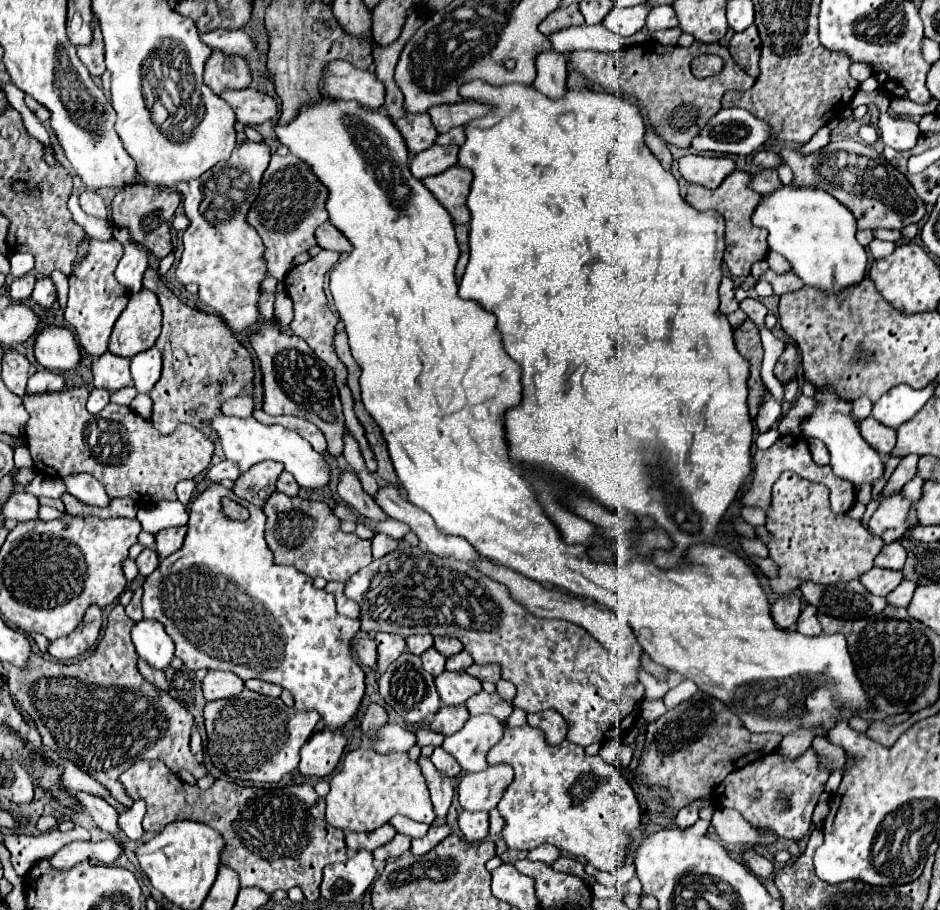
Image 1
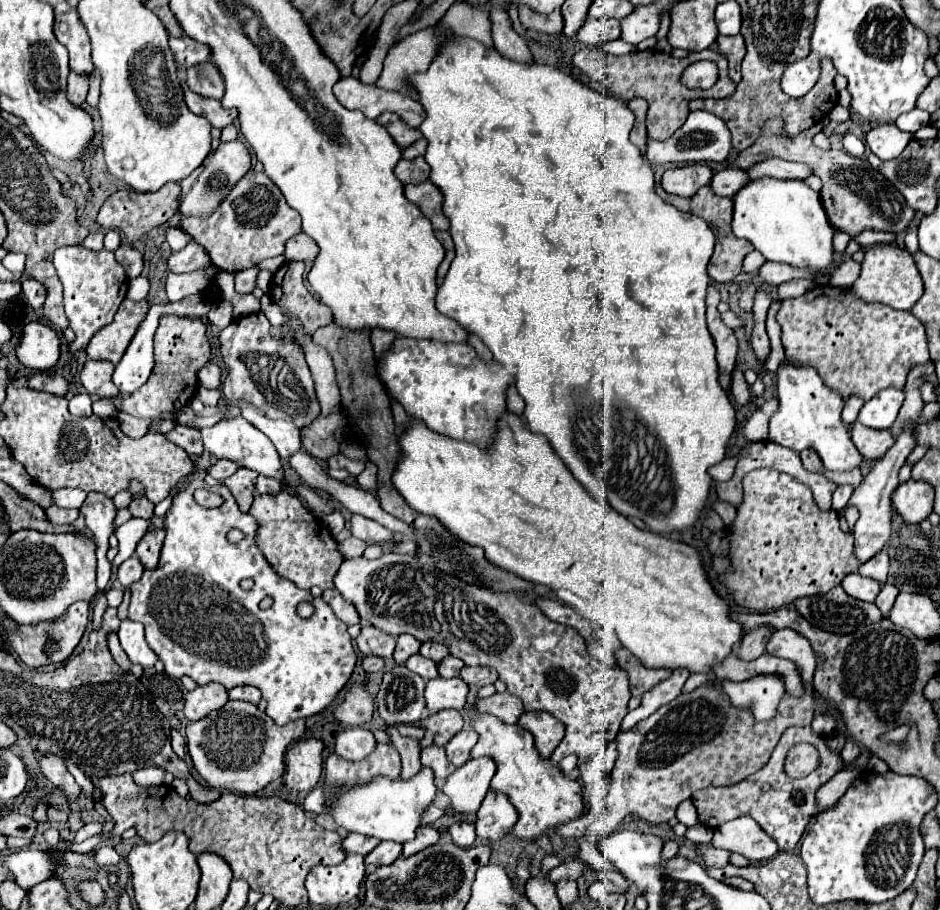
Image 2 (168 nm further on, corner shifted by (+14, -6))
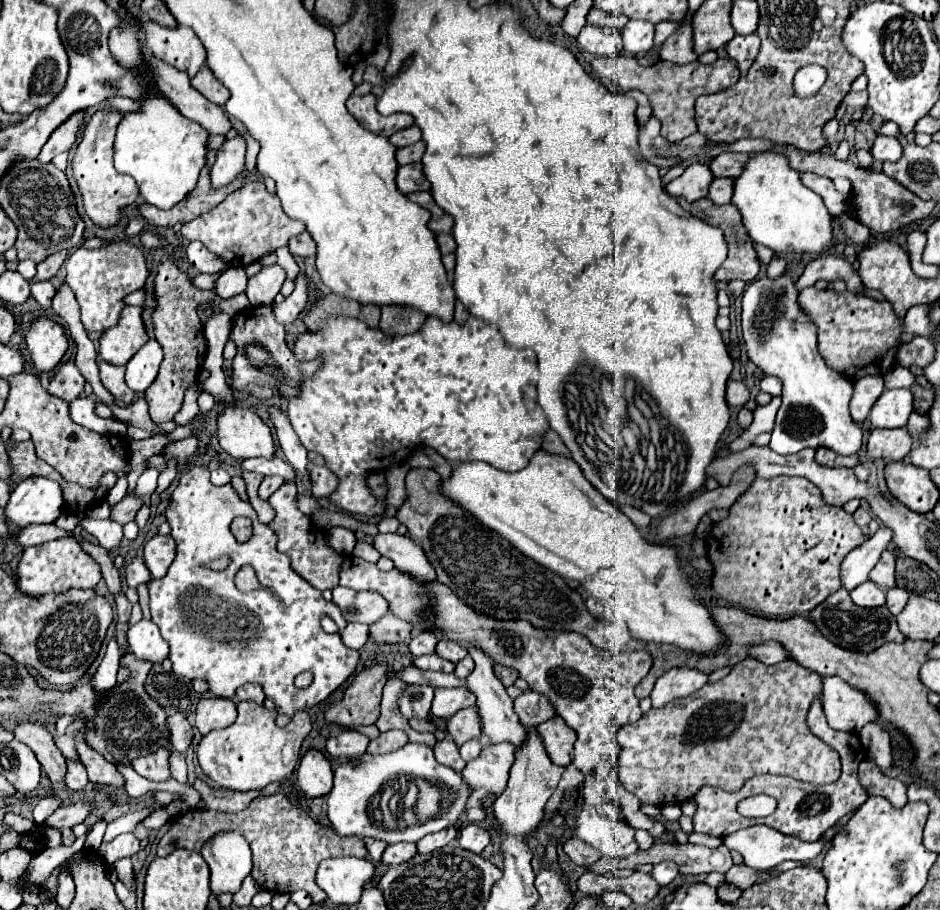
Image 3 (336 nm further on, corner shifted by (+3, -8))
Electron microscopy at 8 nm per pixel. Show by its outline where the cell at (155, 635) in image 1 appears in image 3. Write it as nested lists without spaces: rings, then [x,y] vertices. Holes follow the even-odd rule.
[[[141,620],[135,626],[131,626],[127,638],[129,638],[129,650],[141,660],[161,664],[169,654],[167,642],[161,638],[159,628],[151,620]]]

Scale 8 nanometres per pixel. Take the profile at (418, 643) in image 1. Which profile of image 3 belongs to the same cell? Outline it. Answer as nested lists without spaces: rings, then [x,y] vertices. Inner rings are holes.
[[[419,632],[413,636],[413,640],[409,642],[409,652],[413,654],[413,658],[423,656],[423,654],[433,654],[435,646],[437,646],[437,636],[433,632]]]

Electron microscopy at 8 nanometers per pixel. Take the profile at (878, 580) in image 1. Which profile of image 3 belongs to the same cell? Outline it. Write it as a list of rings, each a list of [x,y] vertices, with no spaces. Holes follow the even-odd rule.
[[[869,580],[859,584],[851,592],[851,598],[853,598],[853,602],[857,606],[867,606],[867,608],[877,608],[877,606],[885,604],[885,592],[881,588],[877,588],[877,584],[873,584]]]

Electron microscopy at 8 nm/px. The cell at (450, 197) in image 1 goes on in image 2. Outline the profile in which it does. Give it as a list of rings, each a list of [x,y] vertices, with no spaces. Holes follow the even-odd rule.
[[[424,182],[418,186],[404,186],[404,194],[412,204],[422,210],[422,214],[432,222],[434,230],[448,230],[450,224],[440,208],[442,194],[438,194],[438,188],[434,184]]]

